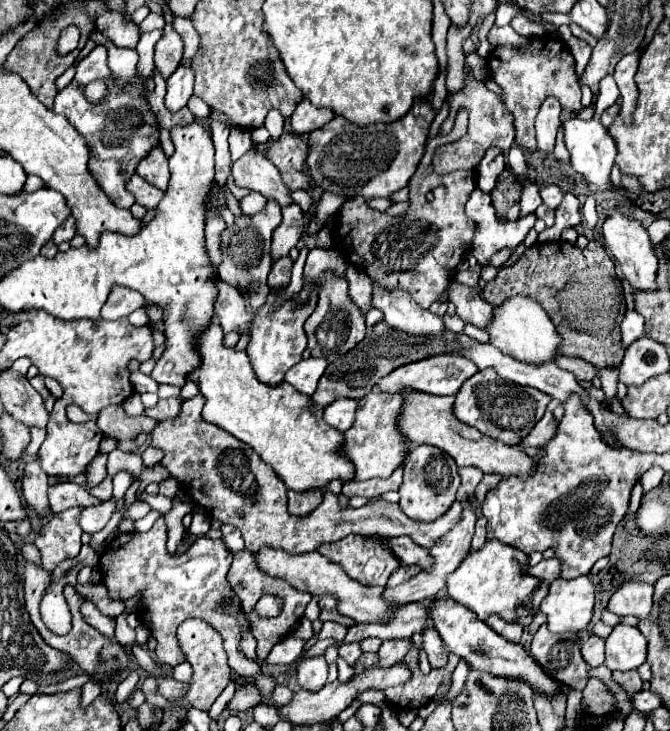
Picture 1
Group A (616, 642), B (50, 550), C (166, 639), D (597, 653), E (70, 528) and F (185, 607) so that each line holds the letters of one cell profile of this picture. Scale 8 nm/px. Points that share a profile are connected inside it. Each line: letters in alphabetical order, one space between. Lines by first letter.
A
B E
C F
D

